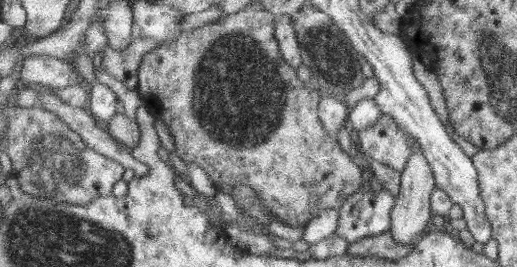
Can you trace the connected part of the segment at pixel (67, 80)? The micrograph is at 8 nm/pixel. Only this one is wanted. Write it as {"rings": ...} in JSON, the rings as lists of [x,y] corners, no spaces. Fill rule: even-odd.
{"rings":[[[31,55],[23,61],[19,85],[37,82],[45,86],[61,88],[78,85],[81,75],[66,59],[43,55]]]}

